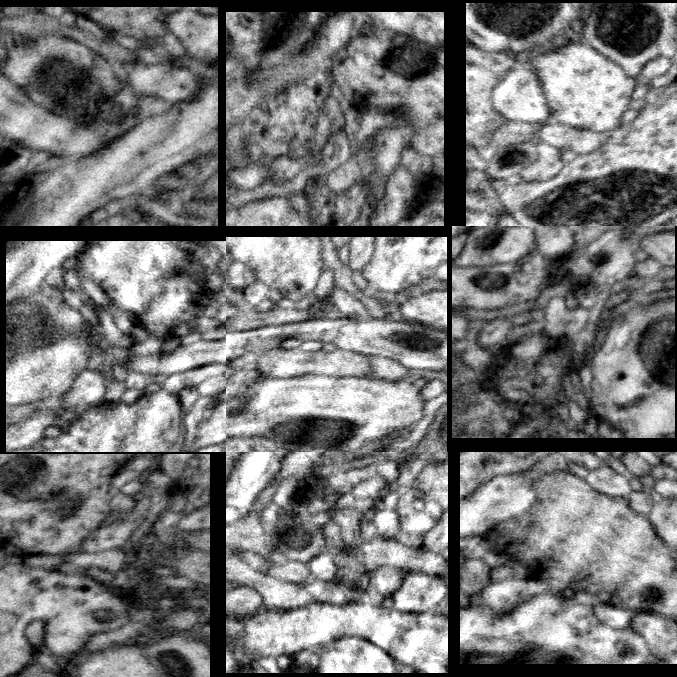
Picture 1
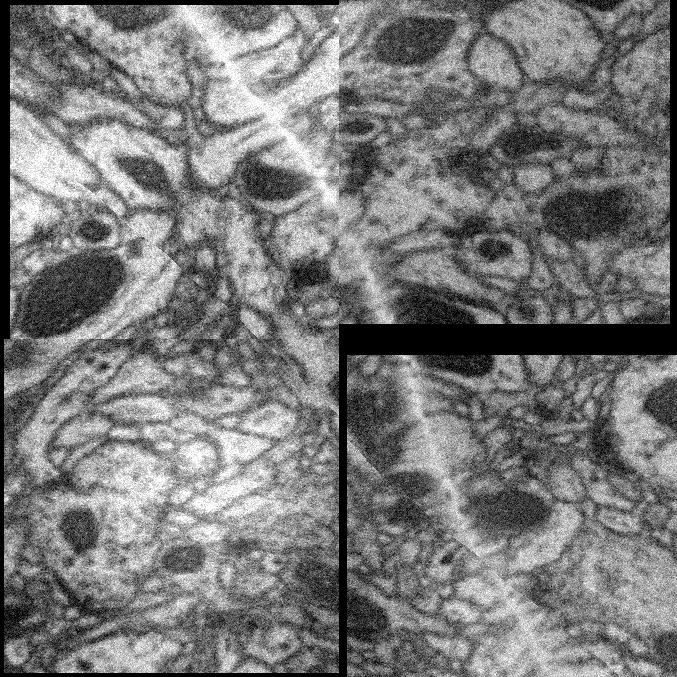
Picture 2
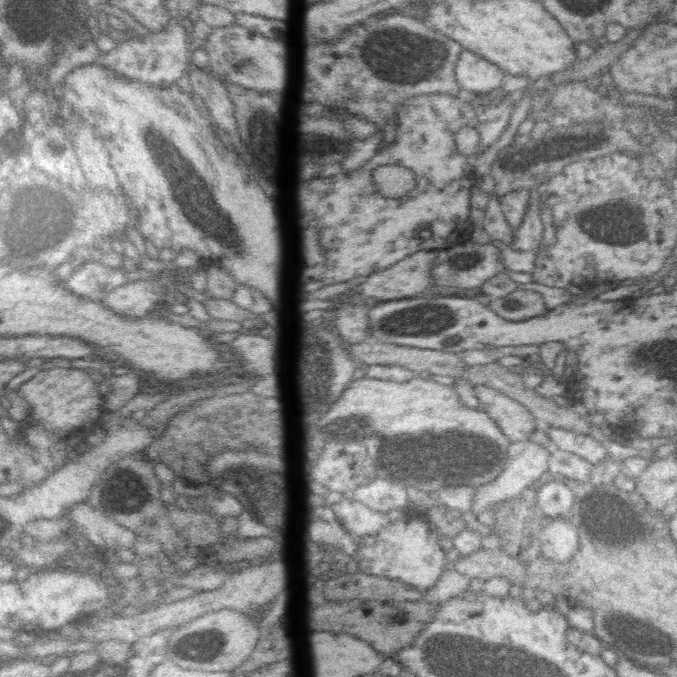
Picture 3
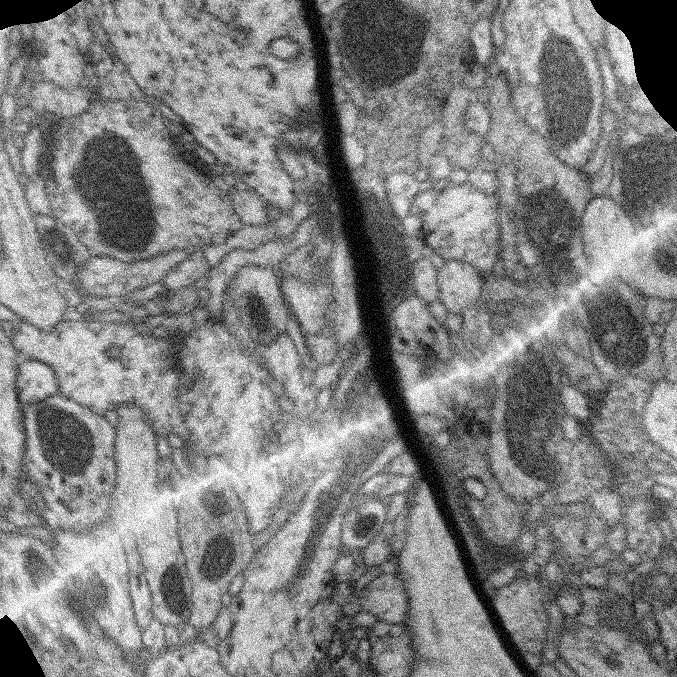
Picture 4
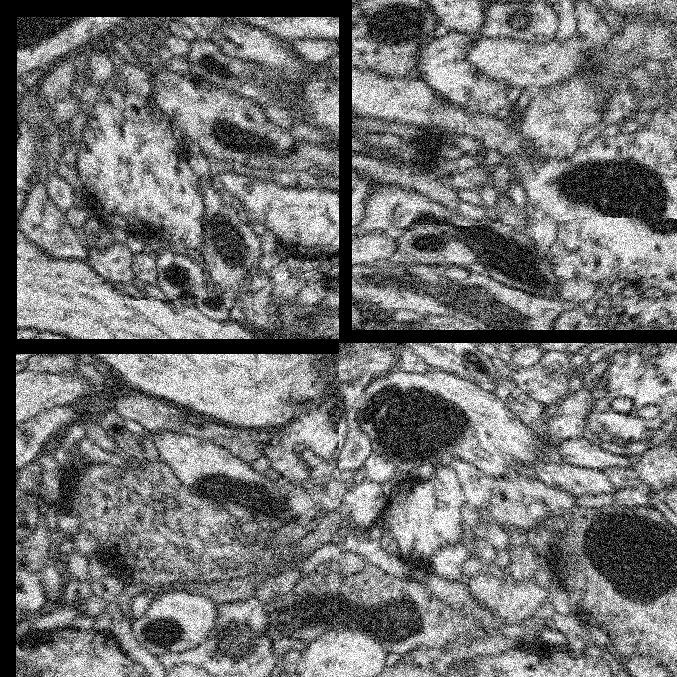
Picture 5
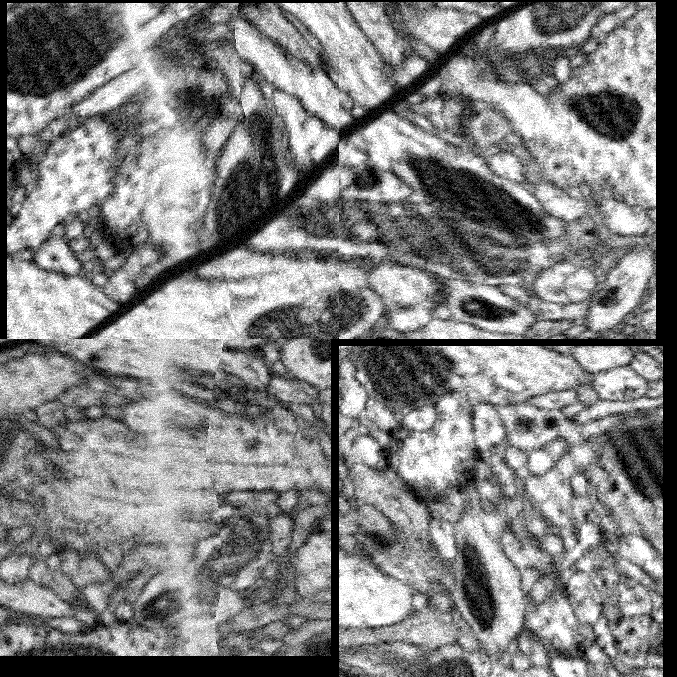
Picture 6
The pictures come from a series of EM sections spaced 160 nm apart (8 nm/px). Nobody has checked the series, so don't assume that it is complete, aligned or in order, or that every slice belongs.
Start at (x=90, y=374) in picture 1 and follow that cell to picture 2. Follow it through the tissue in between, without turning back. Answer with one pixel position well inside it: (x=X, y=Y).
(x=88, y=426)

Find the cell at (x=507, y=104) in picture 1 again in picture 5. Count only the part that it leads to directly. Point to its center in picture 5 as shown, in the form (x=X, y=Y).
(x=459, y=13)

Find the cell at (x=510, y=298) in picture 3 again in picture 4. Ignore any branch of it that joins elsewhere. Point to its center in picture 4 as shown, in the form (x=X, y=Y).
(x=249, y=204)

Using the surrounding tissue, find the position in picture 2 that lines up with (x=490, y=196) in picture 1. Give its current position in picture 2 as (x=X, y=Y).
(x=482, y=178)

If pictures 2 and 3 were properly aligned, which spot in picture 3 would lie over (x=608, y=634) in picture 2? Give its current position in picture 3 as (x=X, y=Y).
(x=553, y=601)

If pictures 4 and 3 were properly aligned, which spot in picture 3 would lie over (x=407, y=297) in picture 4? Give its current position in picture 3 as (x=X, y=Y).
(x=365, y=469)

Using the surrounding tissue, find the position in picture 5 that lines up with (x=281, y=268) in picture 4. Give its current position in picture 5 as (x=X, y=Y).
(x=479, y=276)

